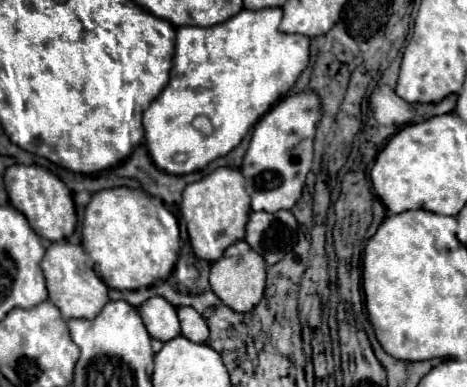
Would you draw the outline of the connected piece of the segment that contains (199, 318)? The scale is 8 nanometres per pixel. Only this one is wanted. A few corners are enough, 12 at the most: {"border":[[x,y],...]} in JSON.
{"border":[[178,307],[182,335],[206,343],[208,325],[192,307]]}

